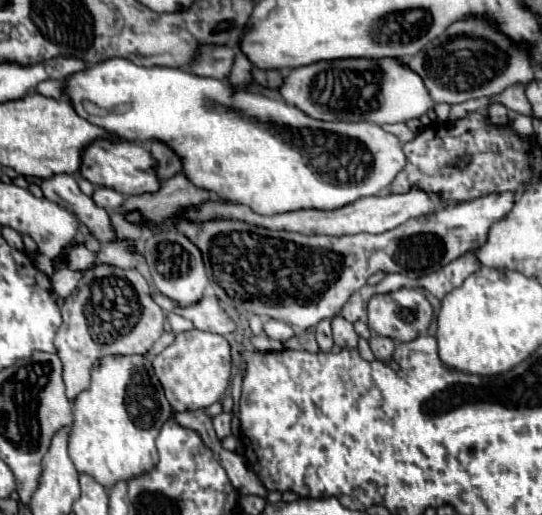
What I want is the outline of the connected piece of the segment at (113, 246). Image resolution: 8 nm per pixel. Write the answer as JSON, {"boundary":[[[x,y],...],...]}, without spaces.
{"boundary":[[[110,243],[110,245],[102,245],[102,249],[98,251],[96,263],[108,263],[108,265],[122,267],[122,269],[136,267],[136,263],[144,261],[144,257],[140,253],[130,253],[128,245],[134,245],[134,243]]]}

